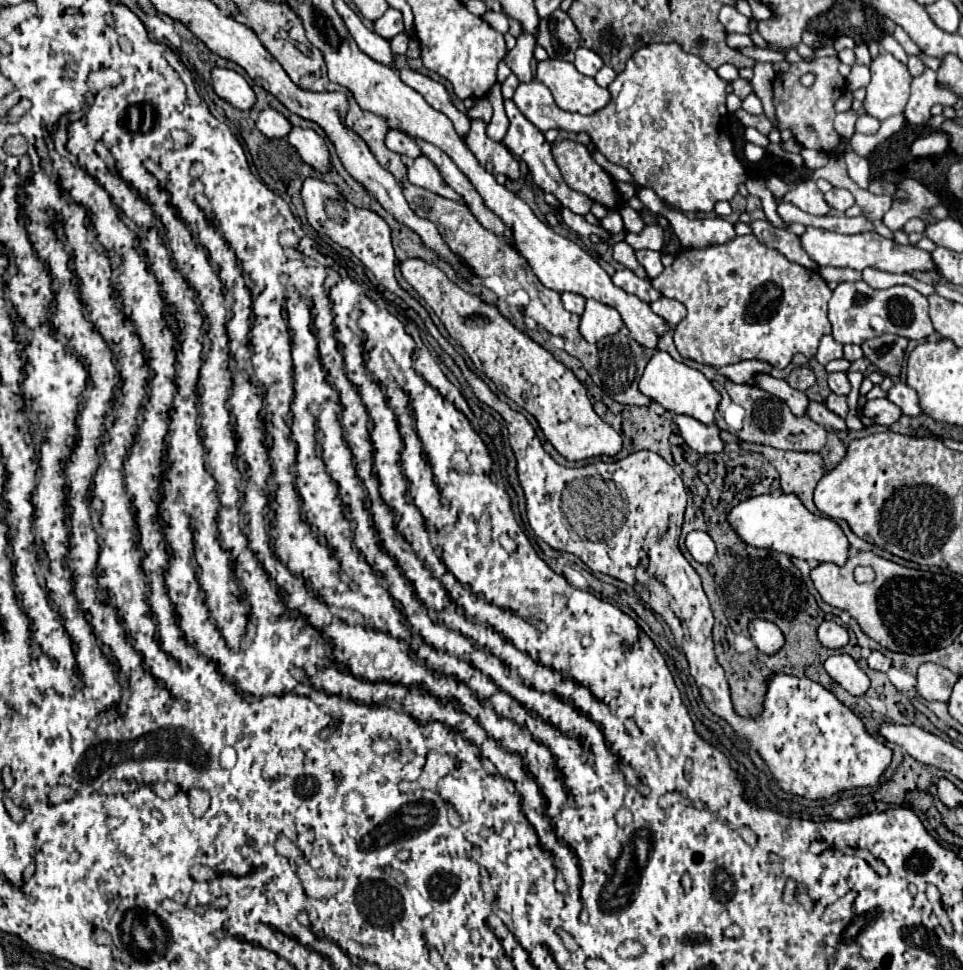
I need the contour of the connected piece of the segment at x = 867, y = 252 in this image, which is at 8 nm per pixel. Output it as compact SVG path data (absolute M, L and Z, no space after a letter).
M807 227L805 233L799 237L803 251L821 267L851 267L857 271L863 271L865 267L873 267L887 273L909 273L909 271L935 271L935 265L931 261L931 255L923 249L917 249L913 245L899 245L895 241L889 241L877 233L859 233L859 235L841 235L825 229Z

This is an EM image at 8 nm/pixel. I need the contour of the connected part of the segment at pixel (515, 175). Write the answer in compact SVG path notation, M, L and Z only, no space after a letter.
M479 119L471 121L471 131L467 133L467 147L473 151L473 155L477 157L477 161L483 167L489 167L493 173L503 173L509 179L519 179L519 163L513 159L513 155L509 153L509 149L503 143L491 141L485 133L485 123Z

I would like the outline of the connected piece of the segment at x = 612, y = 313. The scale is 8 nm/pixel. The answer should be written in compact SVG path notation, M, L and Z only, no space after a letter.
M595 299L587 301L585 313L581 315L579 331L589 343L595 343L607 335L615 335L621 327L623 327L623 319L613 307L603 305Z

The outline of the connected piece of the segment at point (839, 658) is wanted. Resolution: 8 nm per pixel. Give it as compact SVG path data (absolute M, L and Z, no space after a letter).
M837 653L829 657L823 663L823 667L829 673L829 677L851 695L865 695L865 691L869 689L869 677L859 669L855 659L849 655Z

